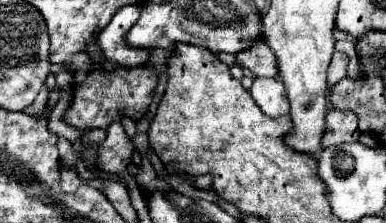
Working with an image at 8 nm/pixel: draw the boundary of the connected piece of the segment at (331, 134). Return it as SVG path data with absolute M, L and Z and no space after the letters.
M331 109L325 117L325 133L321 139L321 147L331 147L337 143L351 143L359 139L357 115L351 111L335 111Z

